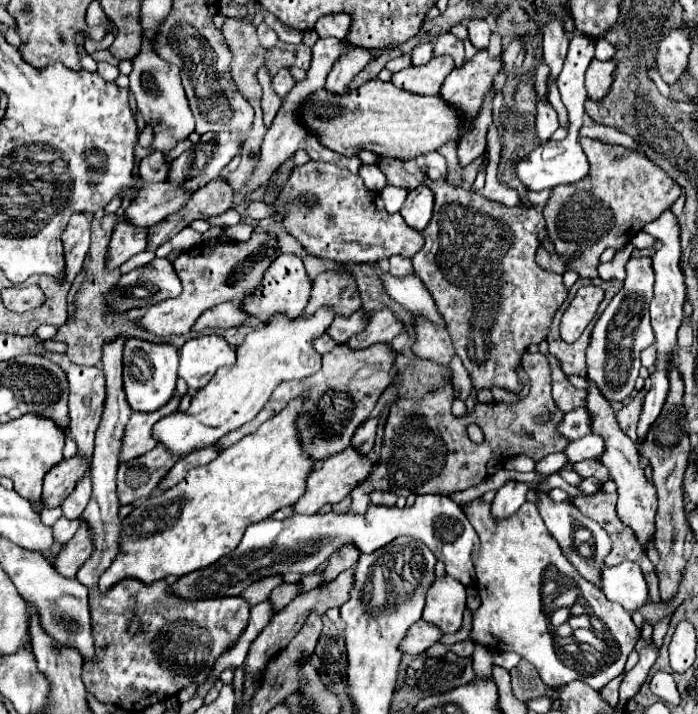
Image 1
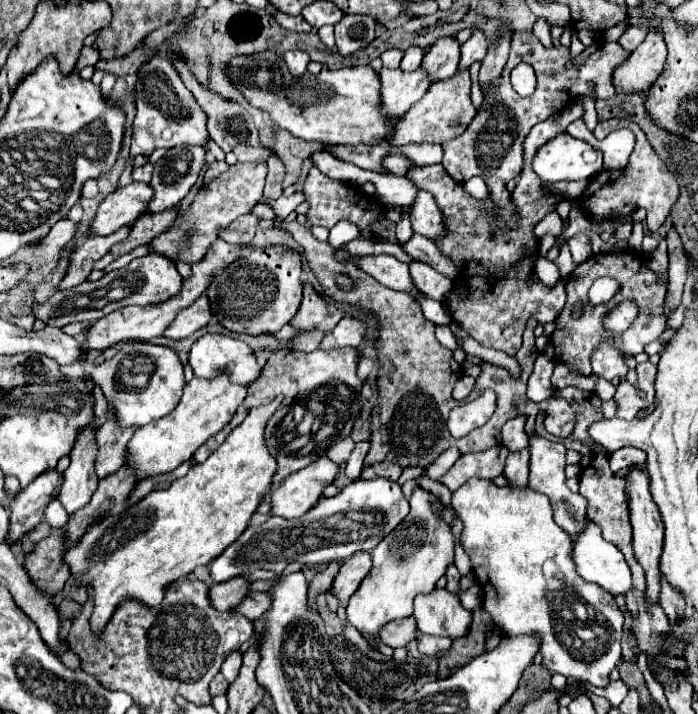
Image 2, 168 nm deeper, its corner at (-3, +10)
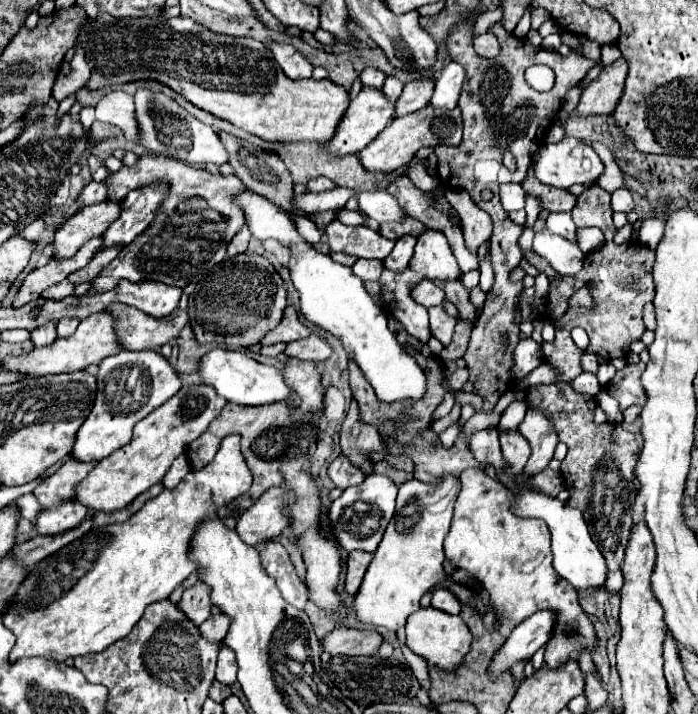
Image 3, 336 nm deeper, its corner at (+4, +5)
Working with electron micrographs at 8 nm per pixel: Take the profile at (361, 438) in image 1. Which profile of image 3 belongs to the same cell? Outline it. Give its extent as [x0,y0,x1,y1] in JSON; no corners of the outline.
[328,454,366,490]

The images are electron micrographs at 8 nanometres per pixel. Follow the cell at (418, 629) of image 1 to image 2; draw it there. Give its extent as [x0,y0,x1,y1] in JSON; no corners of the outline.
[381,617,417,649]

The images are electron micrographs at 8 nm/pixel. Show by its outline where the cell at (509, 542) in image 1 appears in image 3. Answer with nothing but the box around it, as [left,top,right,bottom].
[444,468,598,666]

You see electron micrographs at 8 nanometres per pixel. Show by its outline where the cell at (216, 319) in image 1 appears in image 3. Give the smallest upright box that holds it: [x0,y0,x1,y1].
[106,302,188,350]

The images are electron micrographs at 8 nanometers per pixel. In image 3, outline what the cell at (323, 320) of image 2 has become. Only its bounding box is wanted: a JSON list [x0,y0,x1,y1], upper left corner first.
[260,306,310,346]

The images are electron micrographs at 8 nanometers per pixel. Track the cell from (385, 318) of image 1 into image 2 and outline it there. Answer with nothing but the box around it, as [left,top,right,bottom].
[321,317,367,349]

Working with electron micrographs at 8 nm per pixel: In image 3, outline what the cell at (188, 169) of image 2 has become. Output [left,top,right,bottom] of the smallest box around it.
[102,186,164,248]

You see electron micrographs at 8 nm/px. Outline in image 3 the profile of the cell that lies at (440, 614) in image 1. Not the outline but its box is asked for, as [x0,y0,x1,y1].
[406,606,472,670]

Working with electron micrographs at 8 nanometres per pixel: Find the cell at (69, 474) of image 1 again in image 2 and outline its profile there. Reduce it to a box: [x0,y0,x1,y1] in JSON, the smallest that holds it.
[9,469,63,541]

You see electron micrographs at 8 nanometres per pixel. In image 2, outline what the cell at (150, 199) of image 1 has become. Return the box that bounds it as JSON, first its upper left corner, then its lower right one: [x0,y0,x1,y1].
[91,181,153,235]

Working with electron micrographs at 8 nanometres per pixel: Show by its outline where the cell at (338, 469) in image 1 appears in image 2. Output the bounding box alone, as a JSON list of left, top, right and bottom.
[271,455,339,519]

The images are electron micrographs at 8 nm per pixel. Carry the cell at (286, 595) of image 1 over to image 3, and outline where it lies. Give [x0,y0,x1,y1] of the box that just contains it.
[198,614,228,642]

